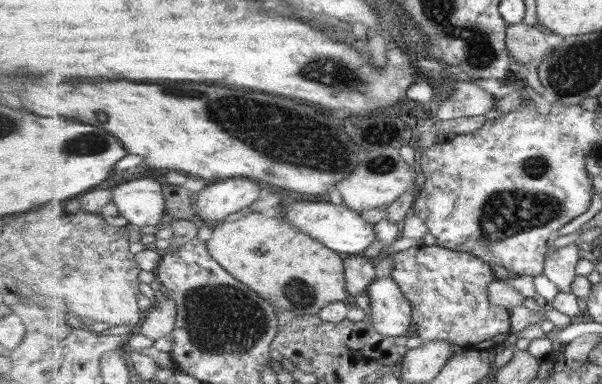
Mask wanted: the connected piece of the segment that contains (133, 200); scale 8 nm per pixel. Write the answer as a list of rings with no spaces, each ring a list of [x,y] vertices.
[[[138,178],[114,186],[113,203],[119,216],[128,223],[162,226],[169,219],[165,209],[164,182],[154,178]]]

